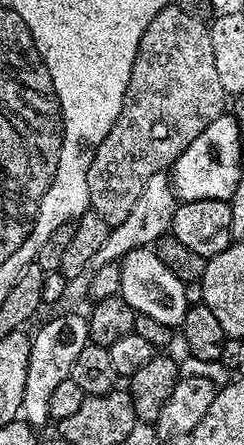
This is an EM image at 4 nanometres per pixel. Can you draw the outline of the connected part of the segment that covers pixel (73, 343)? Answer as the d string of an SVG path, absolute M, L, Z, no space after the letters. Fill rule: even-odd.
M62 311L59 317L54 317L51 321L46 321L38 329L38 334L33 334L30 343L30 354L28 355L28 376L24 378L24 399L22 400L22 408L20 410L21 420L28 422L29 425L41 427L50 421L50 412L48 411L48 403L52 399L52 390L60 383L70 380L70 372L72 371L72 363L76 363L76 359L80 356L80 351L84 351L84 347L90 344L90 322L85 316L82 317L76 313L78 311Z

